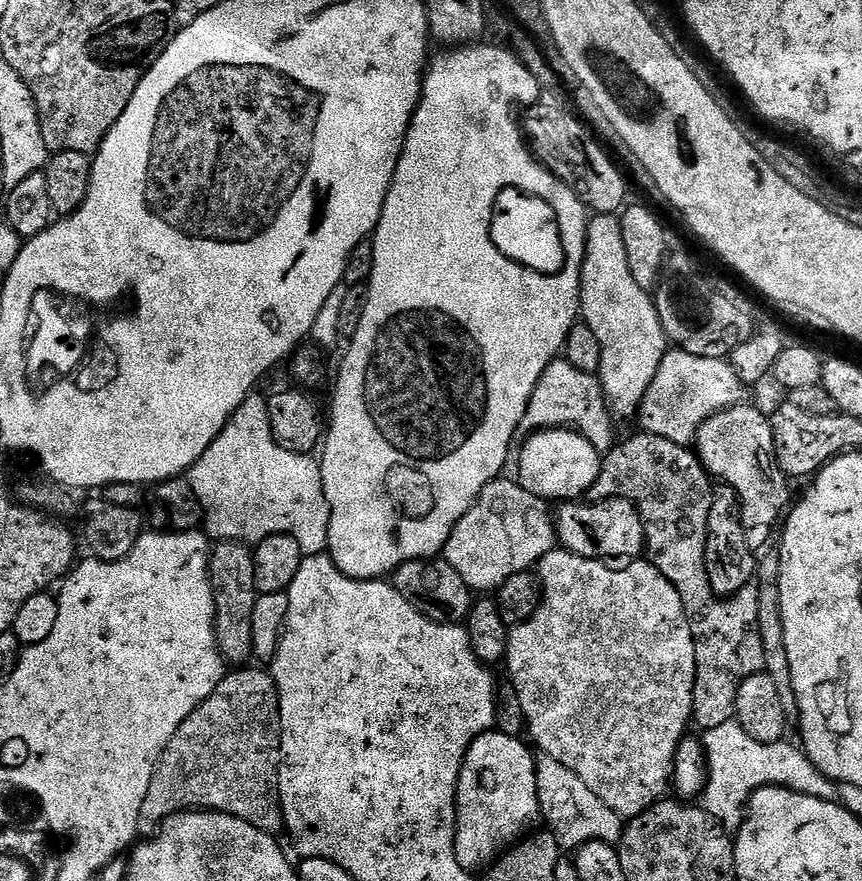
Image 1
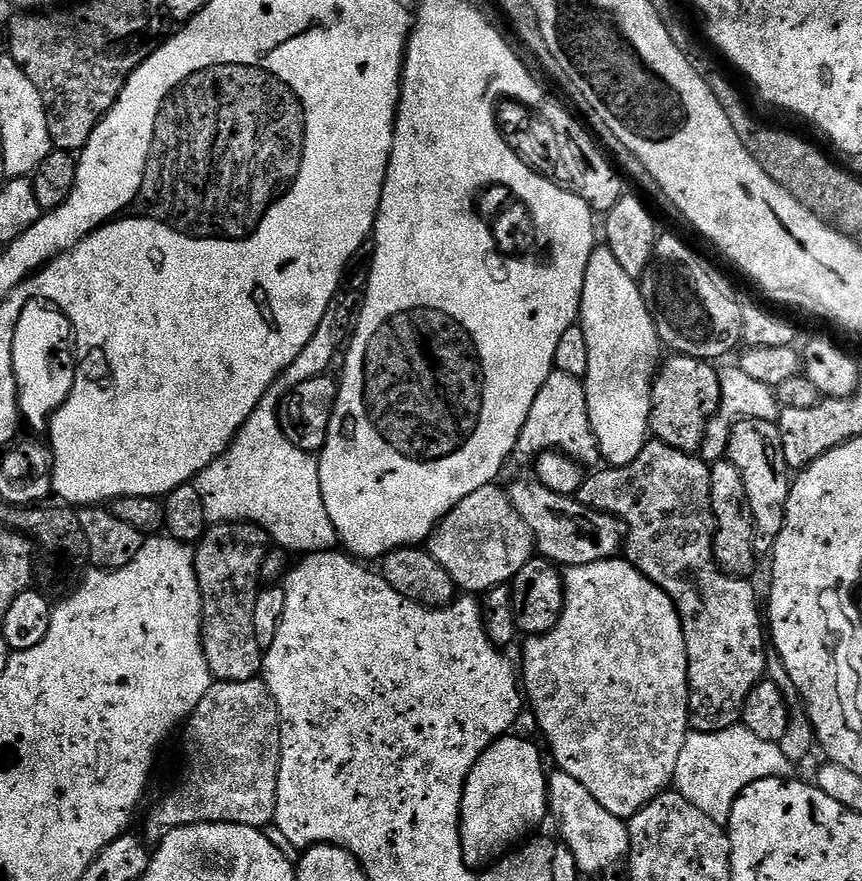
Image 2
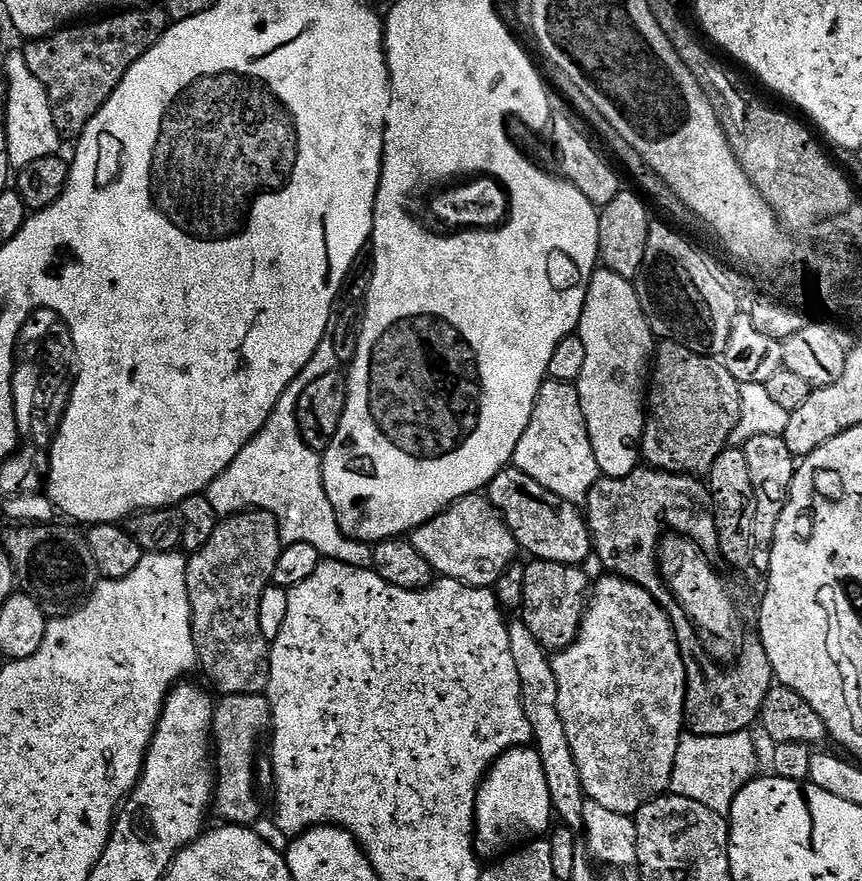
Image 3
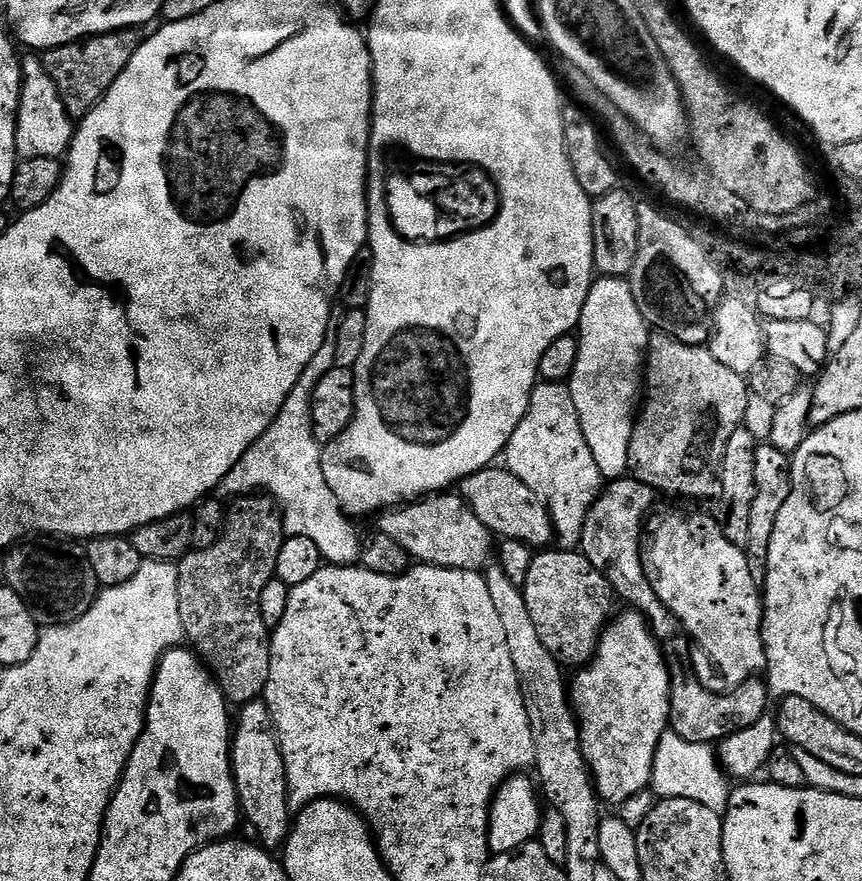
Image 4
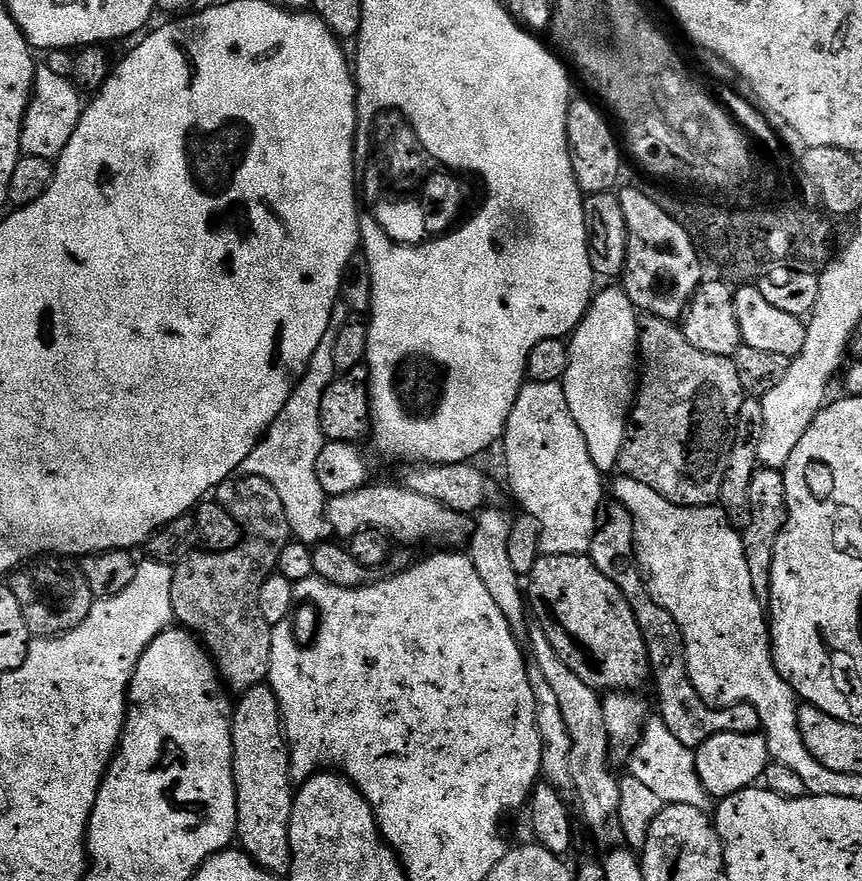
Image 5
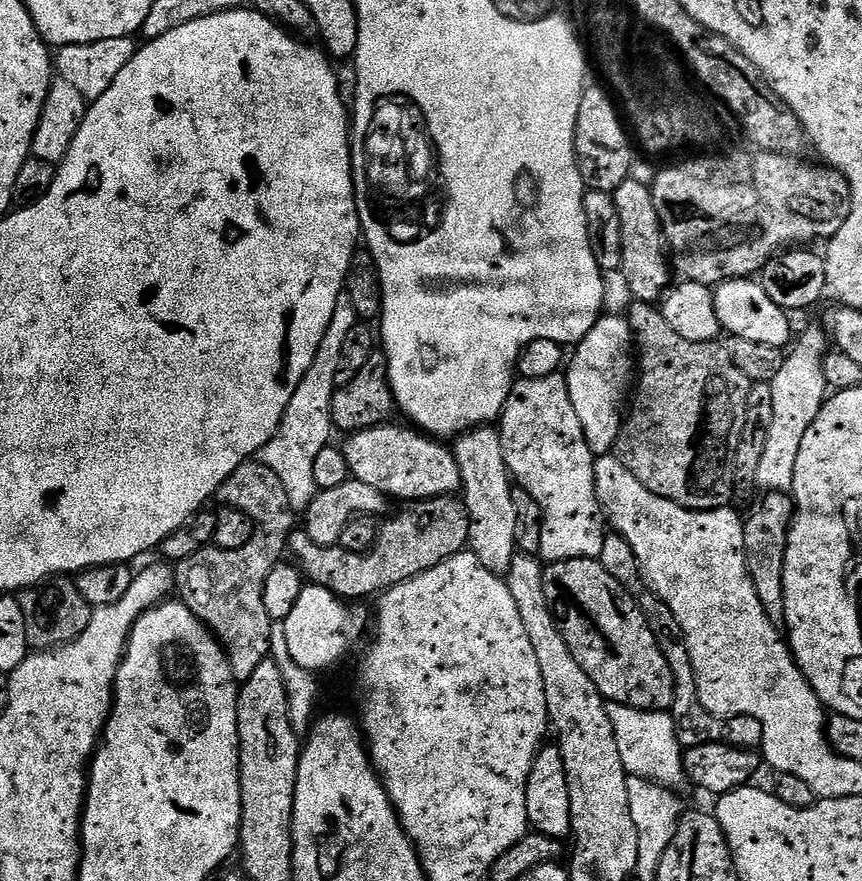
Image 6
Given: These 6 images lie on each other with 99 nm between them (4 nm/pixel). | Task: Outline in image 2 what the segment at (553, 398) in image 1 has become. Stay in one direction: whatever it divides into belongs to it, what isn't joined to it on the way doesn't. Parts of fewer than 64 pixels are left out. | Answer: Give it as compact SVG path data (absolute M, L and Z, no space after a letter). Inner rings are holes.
M553 370L546 382L542 382L542 390L538 390L538 398L534 398L530 414L526 414L526 426L522 426L522 434L518 434L515 455L532 462L545 452L562 452L577 464L589 466L601 463L600 448L601 441L596 439L594 431L594 416L588 411L585 381L581 377Z

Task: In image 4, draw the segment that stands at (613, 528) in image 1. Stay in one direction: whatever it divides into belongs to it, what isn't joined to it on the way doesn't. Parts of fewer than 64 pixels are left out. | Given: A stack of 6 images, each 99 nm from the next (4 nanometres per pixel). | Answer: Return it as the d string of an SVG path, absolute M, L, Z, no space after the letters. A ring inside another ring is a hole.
M489 466L483 468L480 472L470 474L465 480L460 481L458 495L461 500L464 500L470 506L470 510L474 510L474 514L478 514L478 518L482 518L482 522L492 532L493 537L517 540L536 550L547 549L551 545L548 543L553 543L554 529L552 515L548 512L548 505L544 503L542 498L538 498L538 494L534 494L534 490L530 490L530 486L526 486L526 482L514 478L514 474L507 468Z

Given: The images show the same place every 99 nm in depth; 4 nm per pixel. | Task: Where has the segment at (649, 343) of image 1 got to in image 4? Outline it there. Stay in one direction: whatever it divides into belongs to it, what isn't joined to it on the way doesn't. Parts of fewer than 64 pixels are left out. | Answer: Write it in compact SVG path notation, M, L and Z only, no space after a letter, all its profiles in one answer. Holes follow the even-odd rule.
M614 276L597 279L582 306L578 325L578 358L574 362L574 370L567 385L574 402L574 410L578 410L586 446L590 446L590 454L594 454L594 462L598 462L600 475L608 482L619 480L628 472L628 451L636 425L638 401L642 396L642 377L646 371L649 335L650 326L642 318L638 302L634 302L631 283L627 279Z

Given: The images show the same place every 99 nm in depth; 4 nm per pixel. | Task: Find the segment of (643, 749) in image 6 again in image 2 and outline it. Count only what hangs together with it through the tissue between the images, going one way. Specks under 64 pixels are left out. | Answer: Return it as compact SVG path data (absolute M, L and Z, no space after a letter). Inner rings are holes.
M739 723L717 732L689 731L682 746L682 754L678 754L674 788L682 794L682 798L686 798L686 802L698 806L698 810L702 810L706 818L714 818L714 822L726 826L730 822L734 802L742 794L742 790L746 790L746 786L766 778L788 778L793 775L792 771L794 771L792 760L786 758L786 754L782 754L779 744L757 738L755 734L750 734L750 730L745 728L743 723Z

